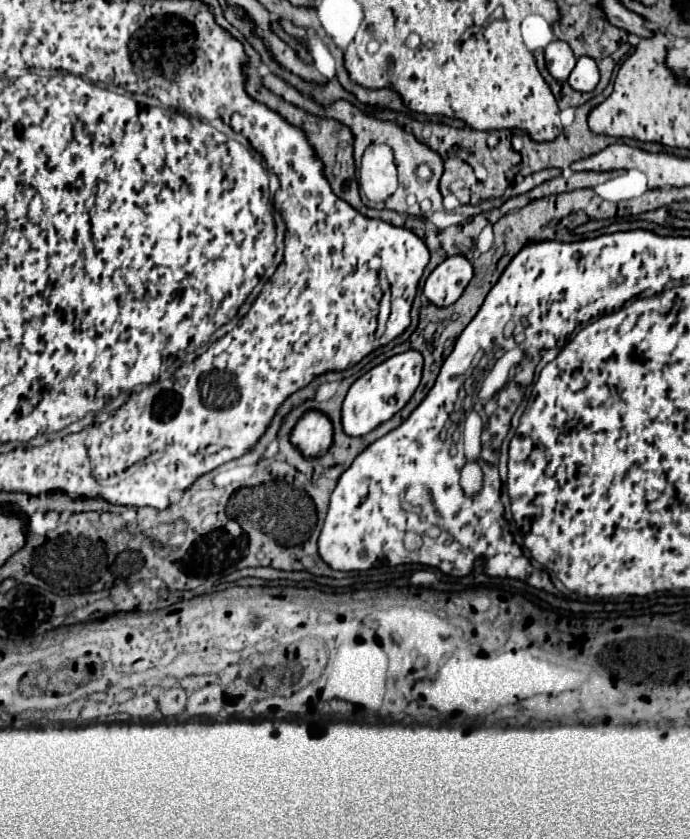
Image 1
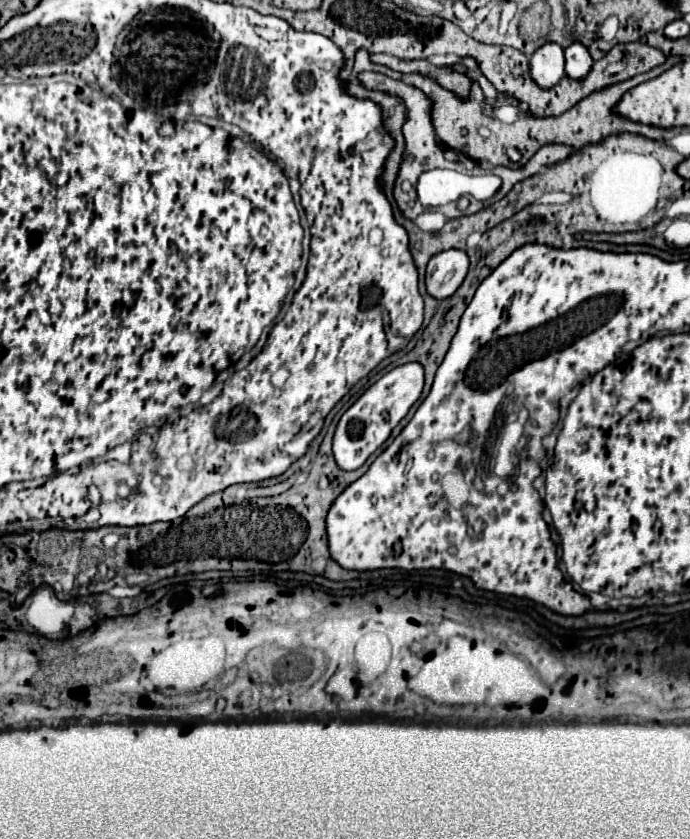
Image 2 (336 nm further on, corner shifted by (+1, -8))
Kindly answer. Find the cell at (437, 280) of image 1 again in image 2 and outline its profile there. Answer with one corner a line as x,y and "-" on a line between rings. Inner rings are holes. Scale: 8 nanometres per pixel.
448,249
434,255
426,269
428,293
442,301
456,293
468,273
468,255
460,249

